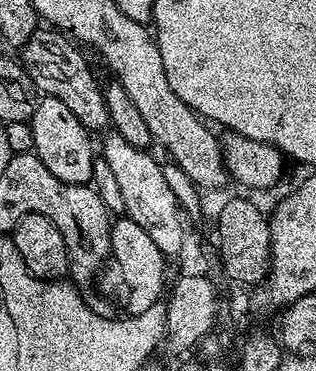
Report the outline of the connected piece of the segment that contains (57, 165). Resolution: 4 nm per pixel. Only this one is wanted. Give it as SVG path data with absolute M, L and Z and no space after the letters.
M49 96L43 97L29 123L34 153L42 161L44 168L48 168L52 176L56 176L56 180L84 186L93 179L96 146L95 143L94 146L90 143L91 131L86 129L86 125L64 103Z

